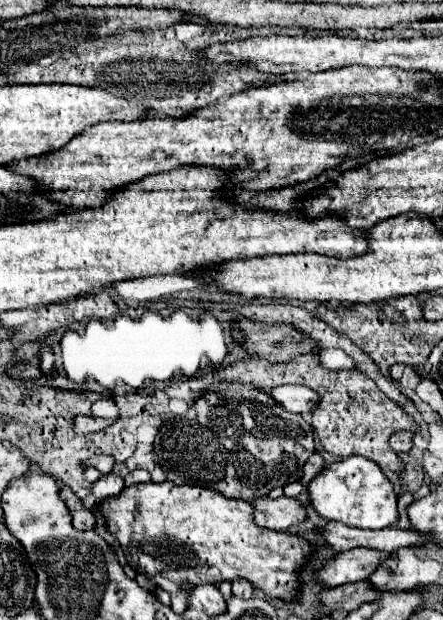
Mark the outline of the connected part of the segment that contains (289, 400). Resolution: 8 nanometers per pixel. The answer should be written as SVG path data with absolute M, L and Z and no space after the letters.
M280 385L268 391L268 395L286 411L308 415L316 407L318 395L302 385Z

